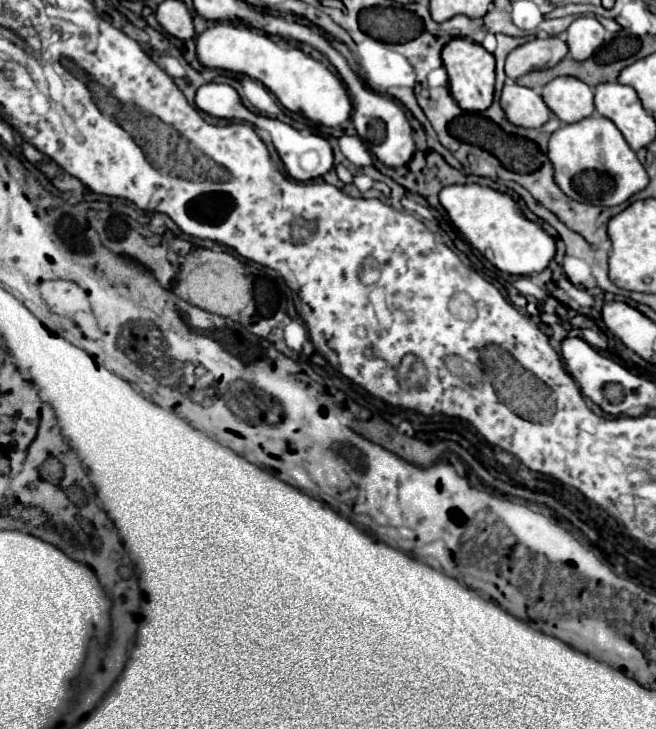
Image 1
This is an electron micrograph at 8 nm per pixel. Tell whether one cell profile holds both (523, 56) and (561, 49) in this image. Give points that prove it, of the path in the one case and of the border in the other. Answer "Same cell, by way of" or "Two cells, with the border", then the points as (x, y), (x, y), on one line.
Same cell, by way of (536, 45)

